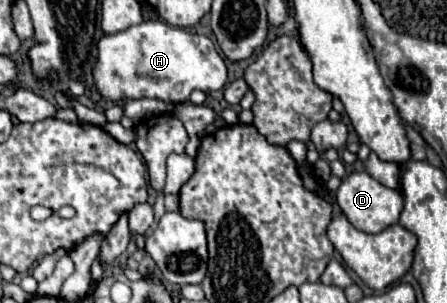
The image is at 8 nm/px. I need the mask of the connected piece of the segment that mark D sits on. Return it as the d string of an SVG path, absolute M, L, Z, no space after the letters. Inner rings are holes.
M366 172L348 174L342 180L342 184L336 192L336 198L338 198L340 210L346 214L350 224L366 234L378 234L382 230L386 230L388 226L396 224L400 220L400 212L404 210L402 194L398 190L390 190L390 188L382 186L380 182L370 178L370 174L366 174Z

